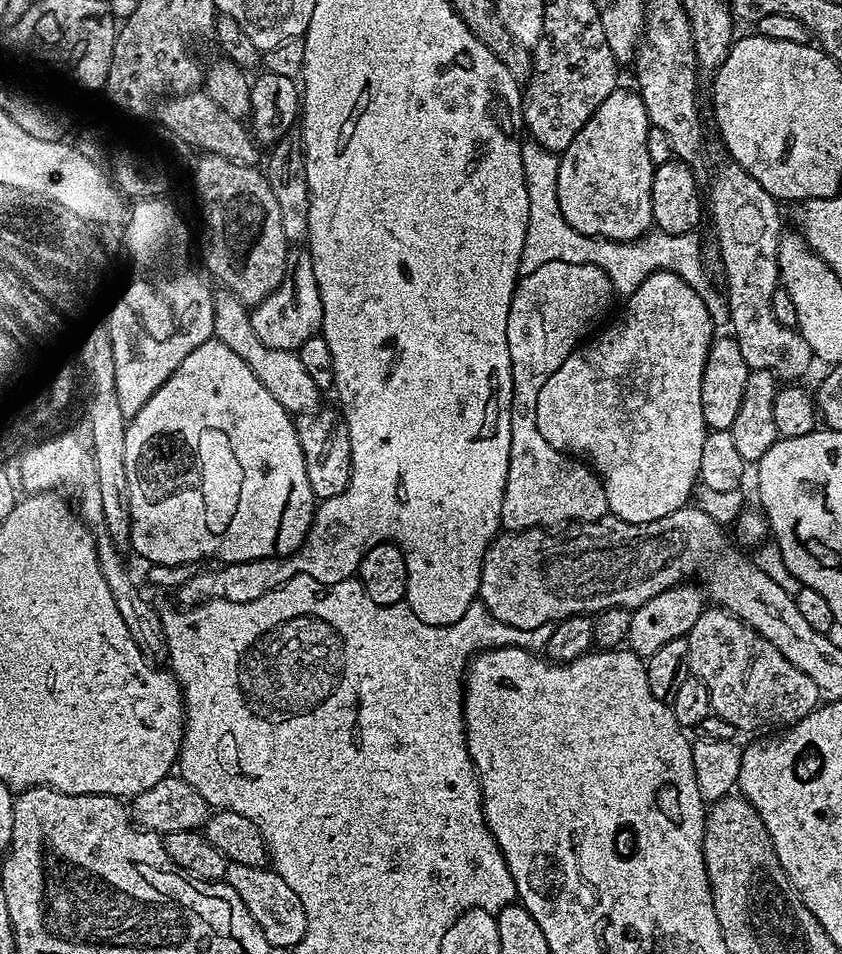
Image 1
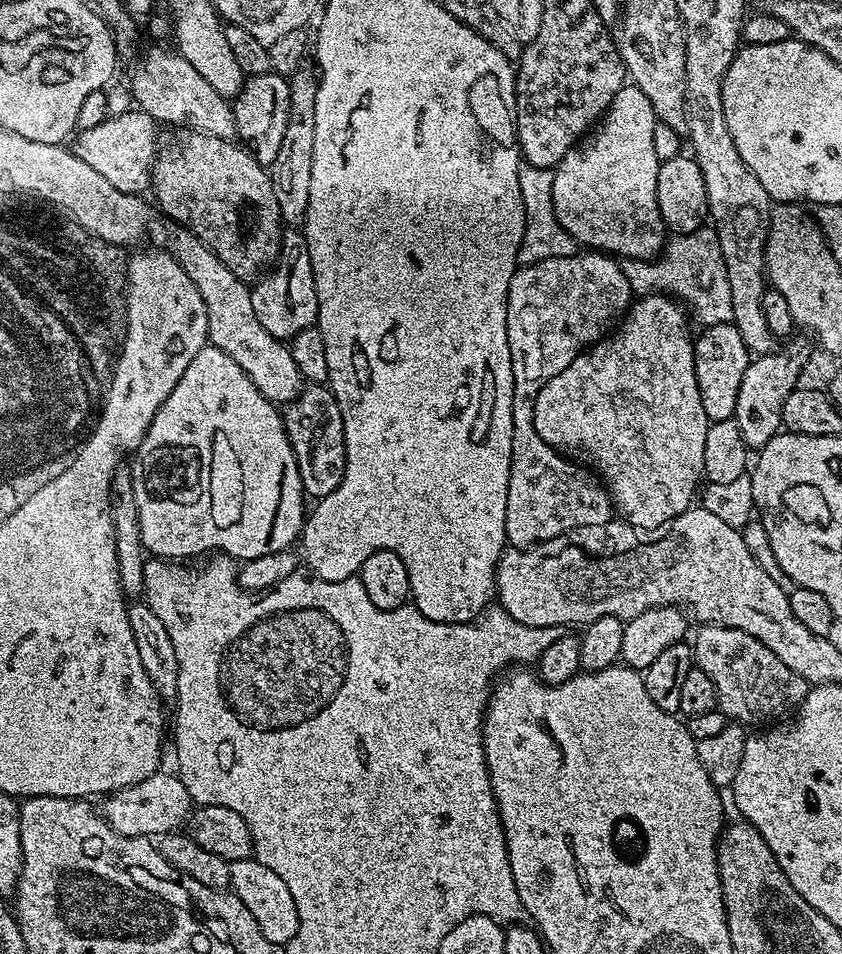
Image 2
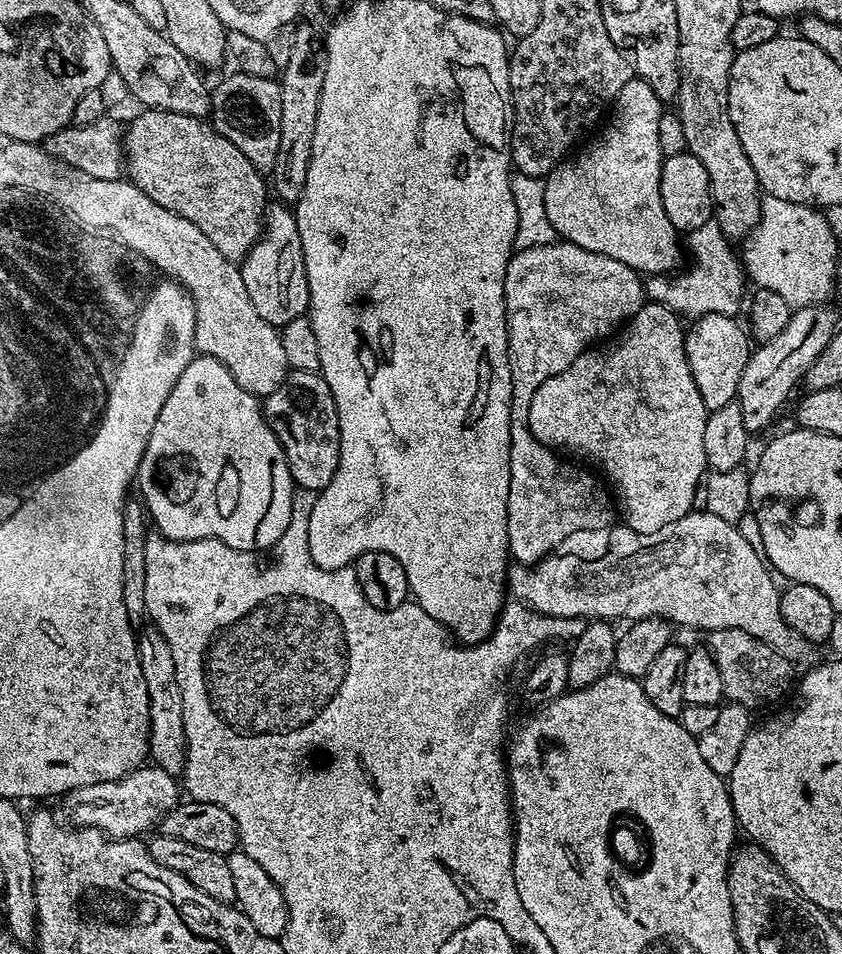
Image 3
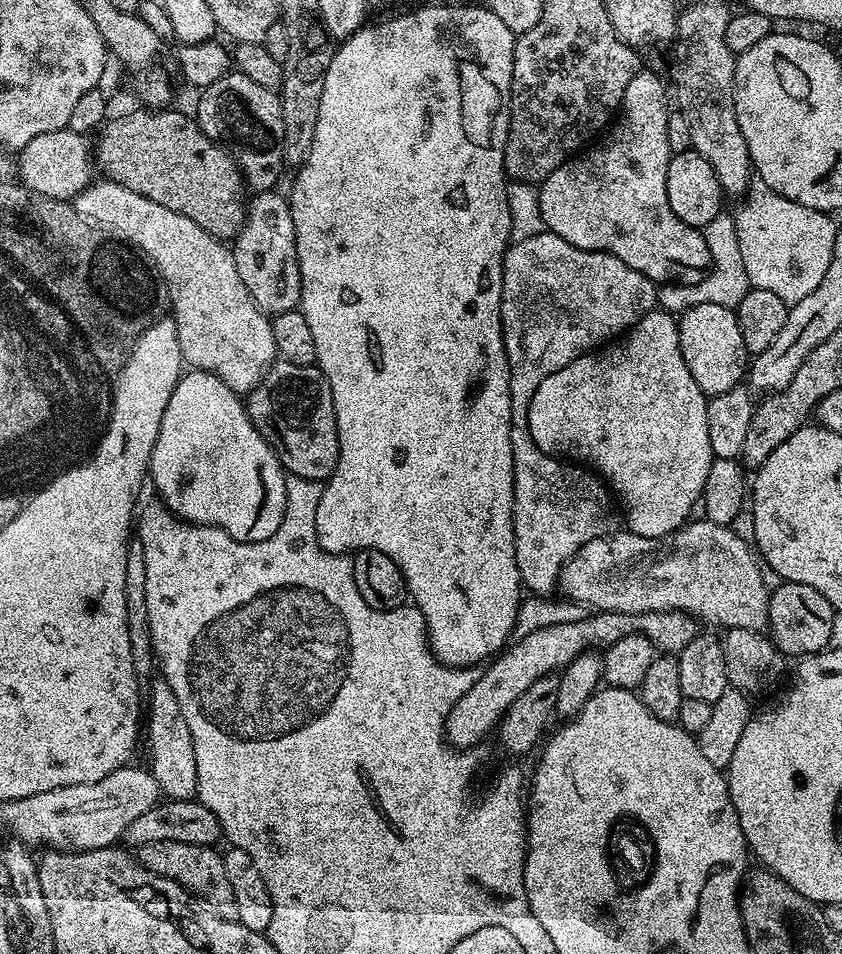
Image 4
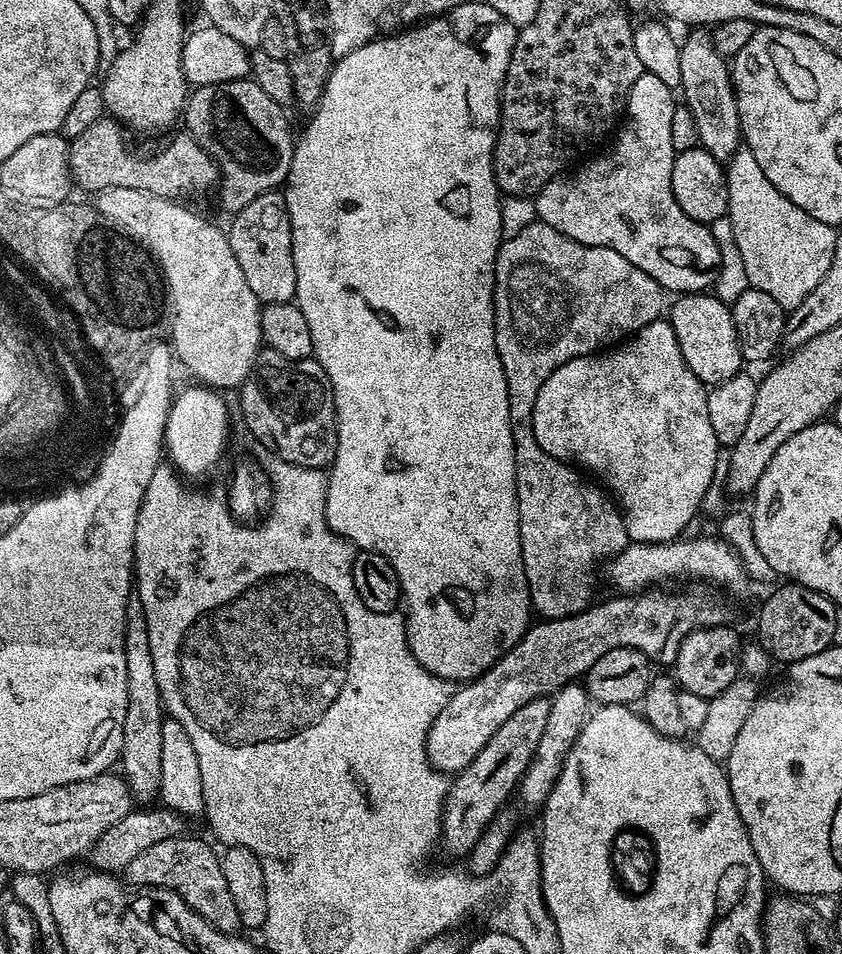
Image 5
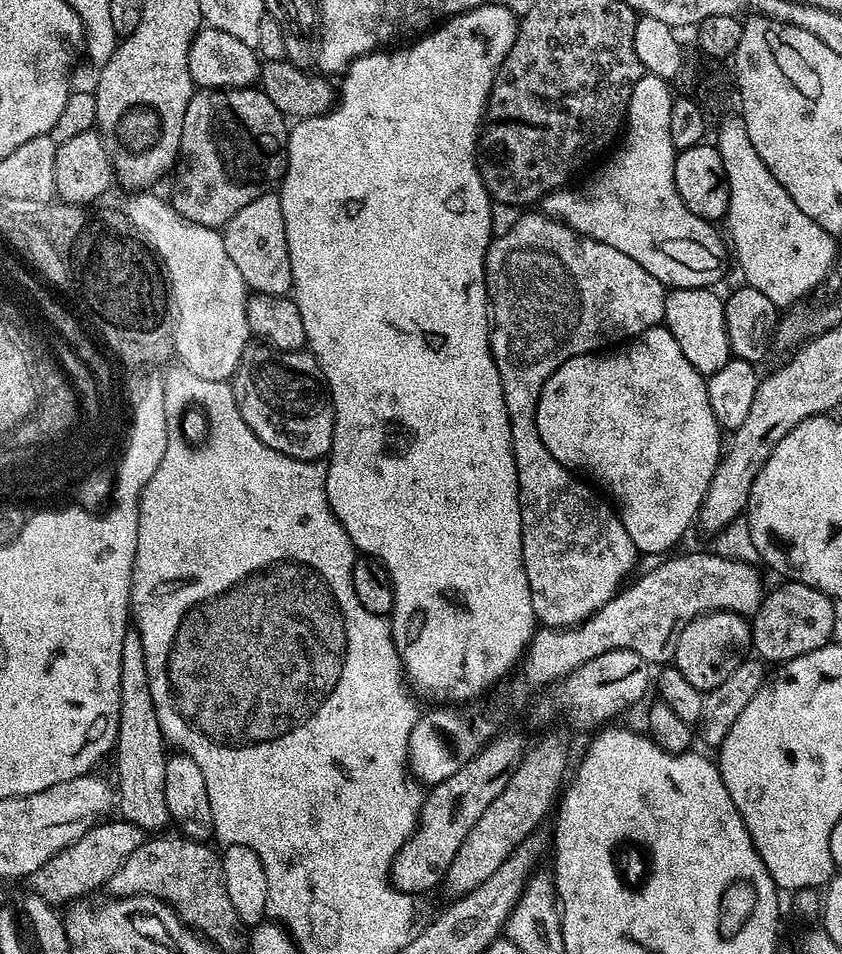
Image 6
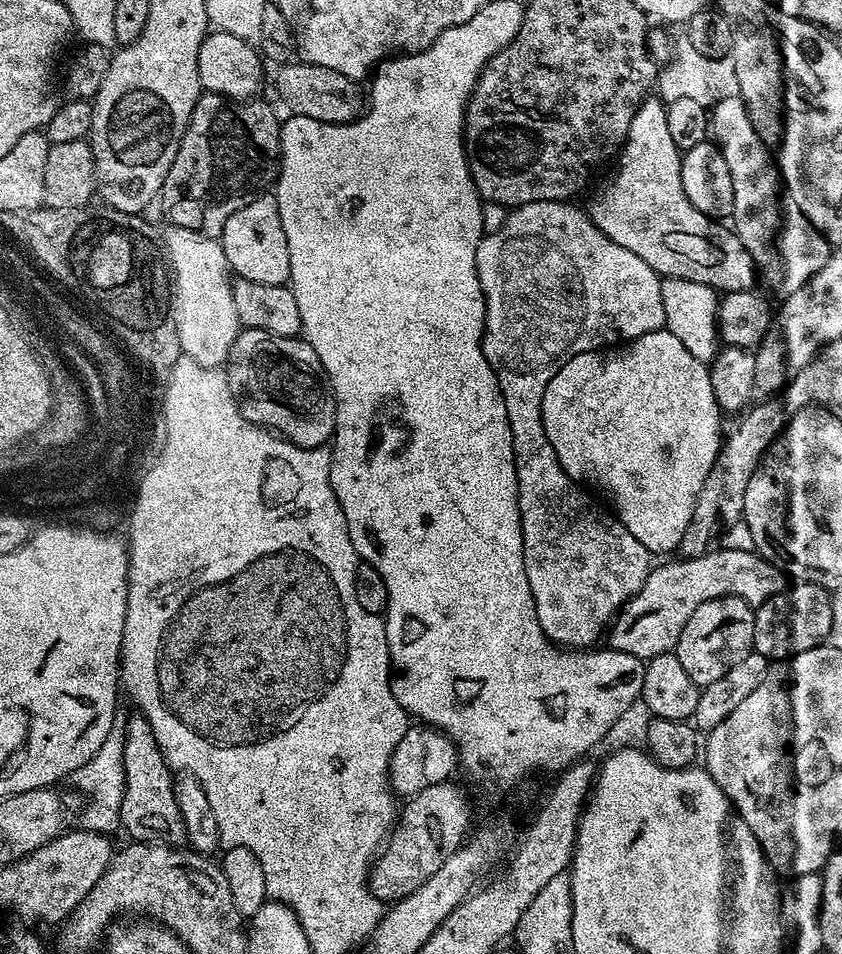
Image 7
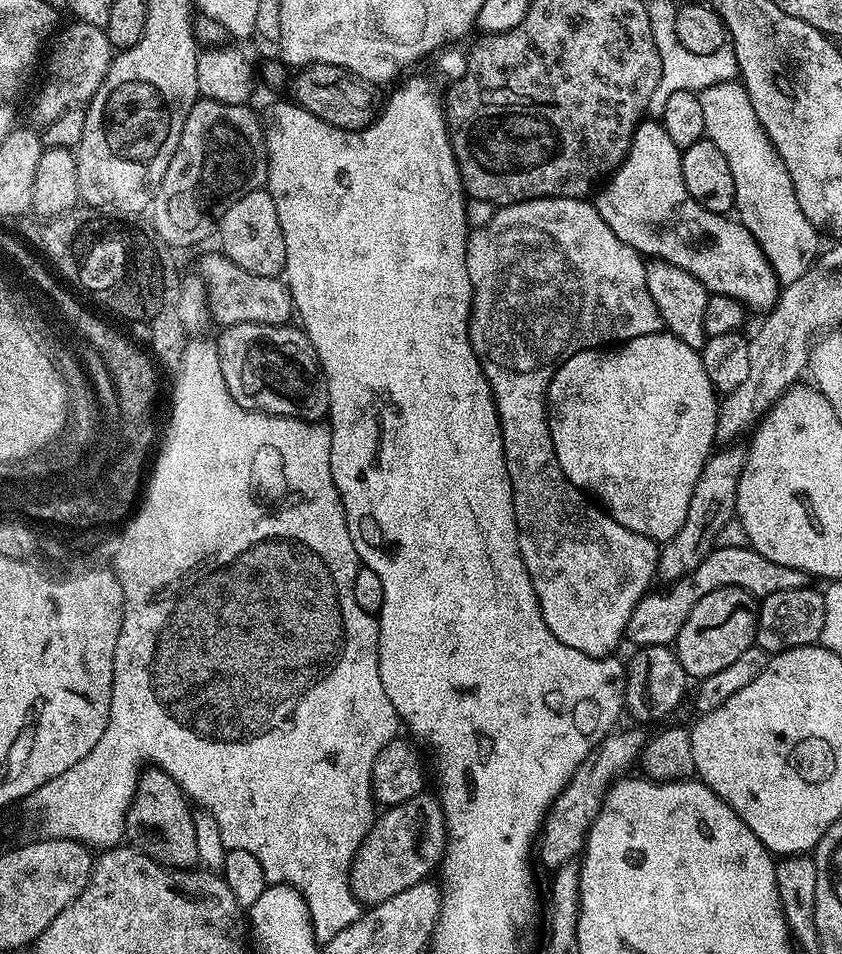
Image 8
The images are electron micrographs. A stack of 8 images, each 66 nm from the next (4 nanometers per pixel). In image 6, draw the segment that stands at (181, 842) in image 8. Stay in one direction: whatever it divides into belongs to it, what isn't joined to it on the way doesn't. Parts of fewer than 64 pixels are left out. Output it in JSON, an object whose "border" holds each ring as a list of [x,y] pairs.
{"border":[[[130,630],[122,638],[120,713],[118,714],[115,756],[114,788],[118,793],[119,815],[132,824],[138,825],[148,834],[167,829],[164,827],[169,826],[170,817],[165,797],[165,781],[166,764],[170,752],[166,747],[164,731],[158,722],[158,710],[154,710],[150,678],[146,678],[146,654],[142,650],[142,638],[135,630]]]}

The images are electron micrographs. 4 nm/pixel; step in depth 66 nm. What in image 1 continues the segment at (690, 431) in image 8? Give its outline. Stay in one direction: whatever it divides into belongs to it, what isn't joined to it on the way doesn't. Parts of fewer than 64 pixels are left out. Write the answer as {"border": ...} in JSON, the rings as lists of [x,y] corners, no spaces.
{"border":[[[655,272],[634,290],[623,301],[624,317],[616,320],[597,340],[589,339],[581,343],[550,374],[546,386],[538,394],[538,430],[554,450],[567,454],[572,458],[586,458],[600,481],[604,484],[606,498],[608,499],[609,513],[617,520],[625,520],[631,524],[649,524],[658,518],[666,518],[666,514],[674,514],[674,510],[685,507],[693,499],[694,489],[697,487],[702,462],[702,447],[708,433],[705,426],[705,418],[702,413],[702,374],[706,366],[706,354],[710,350],[714,339],[714,325],[712,315],[706,310],[706,302],[682,278],[669,272]]]}

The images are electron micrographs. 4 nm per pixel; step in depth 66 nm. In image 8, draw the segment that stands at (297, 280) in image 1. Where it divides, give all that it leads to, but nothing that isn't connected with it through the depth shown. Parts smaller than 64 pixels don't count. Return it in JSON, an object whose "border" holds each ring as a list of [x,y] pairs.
{"border":[[[249,190],[233,199],[225,208],[218,225],[219,247],[225,256],[228,256],[242,270],[250,270],[250,274],[279,277],[284,272],[286,262],[286,242],[282,234],[282,226],[278,222],[278,210],[274,206],[274,198],[266,190]]]}

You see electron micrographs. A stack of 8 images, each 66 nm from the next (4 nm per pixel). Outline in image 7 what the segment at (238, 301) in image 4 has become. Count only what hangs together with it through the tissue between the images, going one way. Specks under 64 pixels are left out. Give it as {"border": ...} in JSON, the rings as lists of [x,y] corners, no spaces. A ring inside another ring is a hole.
{"border":[[[169,227],[167,231],[162,236],[162,248],[174,257],[176,276],[180,279],[182,299],[176,321],[179,321],[181,339],[184,340],[185,347],[193,352],[190,358],[194,358],[200,366],[220,368],[227,365],[228,355],[242,327],[238,310],[234,310],[232,280],[226,254],[219,239],[202,235],[197,235],[194,239],[194,234],[184,228]],[[192,240],[196,240],[196,243]],[[194,254],[198,254],[198,260],[188,267],[185,256]],[[213,299],[219,300],[222,306]]]}

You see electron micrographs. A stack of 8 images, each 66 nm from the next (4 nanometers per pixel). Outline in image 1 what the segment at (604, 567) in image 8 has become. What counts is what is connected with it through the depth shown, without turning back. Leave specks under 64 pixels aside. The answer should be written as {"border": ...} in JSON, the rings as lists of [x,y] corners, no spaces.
{"border":[[[546,262],[538,270],[521,275],[514,298],[510,302],[510,318],[506,322],[506,338],[510,346],[512,363],[512,421],[510,422],[510,466],[506,474],[506,490],[502,498],[501,525],[509,532],[522,532],[525,528],[544,528],[548,524],[602,520],[609,515],[604,484],[587,463],[569,458],[554,450],[538,430],[538,394],[550,374],[566,362],[566,358],[589,335],[588,331],[608,312],[614,301],[610,278],[598,266]]]}

